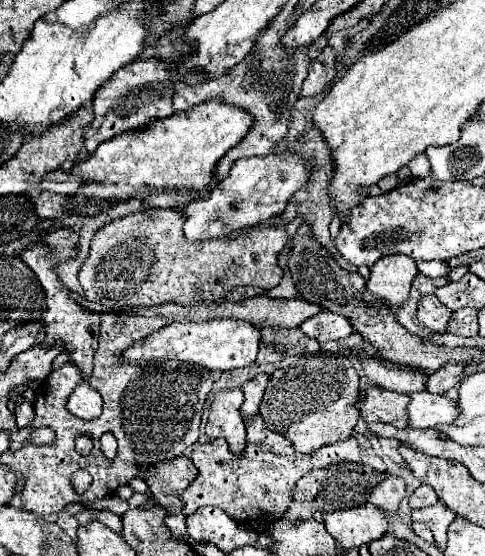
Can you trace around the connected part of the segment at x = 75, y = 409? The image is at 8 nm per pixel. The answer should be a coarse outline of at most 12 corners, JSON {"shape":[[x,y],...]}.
{"shape":[[84,382],[66,408],[82,420],[102,412],[102,396]]}

